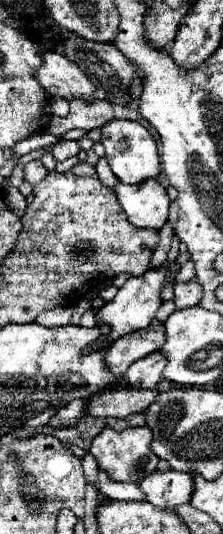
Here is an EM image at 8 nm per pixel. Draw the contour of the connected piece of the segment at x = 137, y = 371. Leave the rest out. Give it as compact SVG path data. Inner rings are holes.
M154 352L146 358L136 360L124 374L128 388L156 388L162 380L162 368L166 366L166 358L160 352Z

